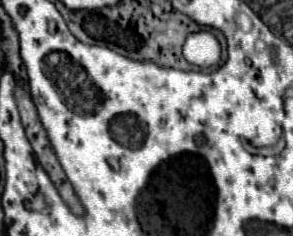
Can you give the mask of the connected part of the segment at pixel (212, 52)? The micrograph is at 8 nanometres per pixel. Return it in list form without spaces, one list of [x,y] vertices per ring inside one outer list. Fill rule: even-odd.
[[[192,32],[188,34],[186,42],[184,42],[184,58],[190,64],[196,64],[200,68],[208,68],[220,62],[220,42],[218,38],[208,32]]]

